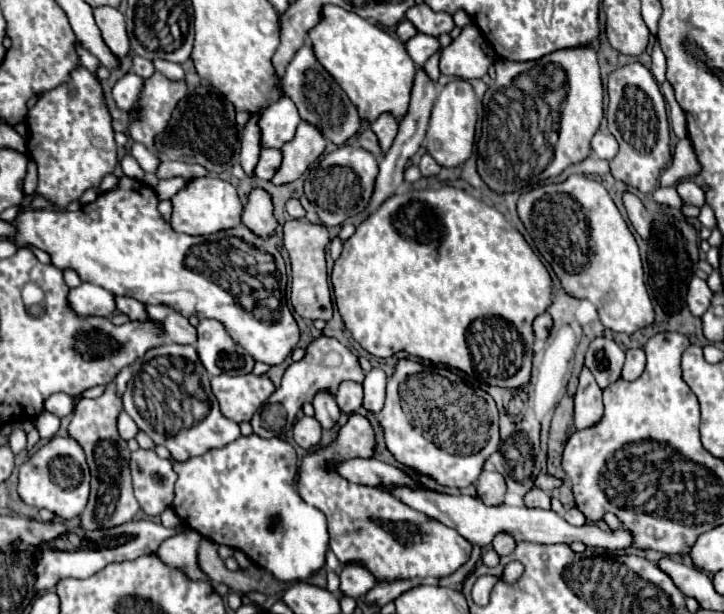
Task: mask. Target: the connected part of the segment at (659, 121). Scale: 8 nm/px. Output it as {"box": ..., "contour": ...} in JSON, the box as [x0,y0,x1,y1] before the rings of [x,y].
{"box":[607,63,671,193],"contour":[[[631,63],[615,69],[607,83],[609,107],[607,107],[607,127],[609,133],[619,143],[619,153],[609,161],[615,179],[643,193],[655,189],[661,171],[671,161],[669,151],[669,123],[665,111],[665,97],[649,69],[641,63]]]}

